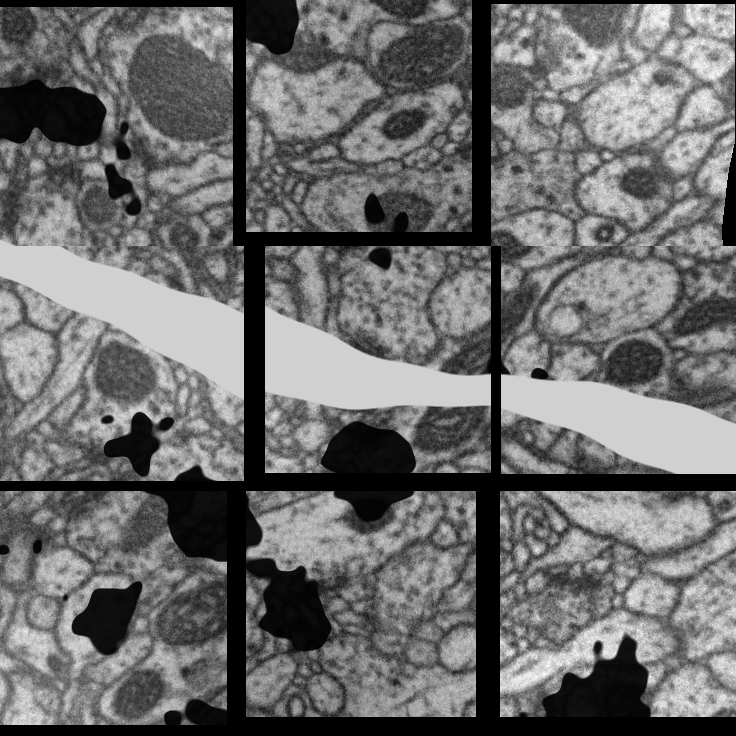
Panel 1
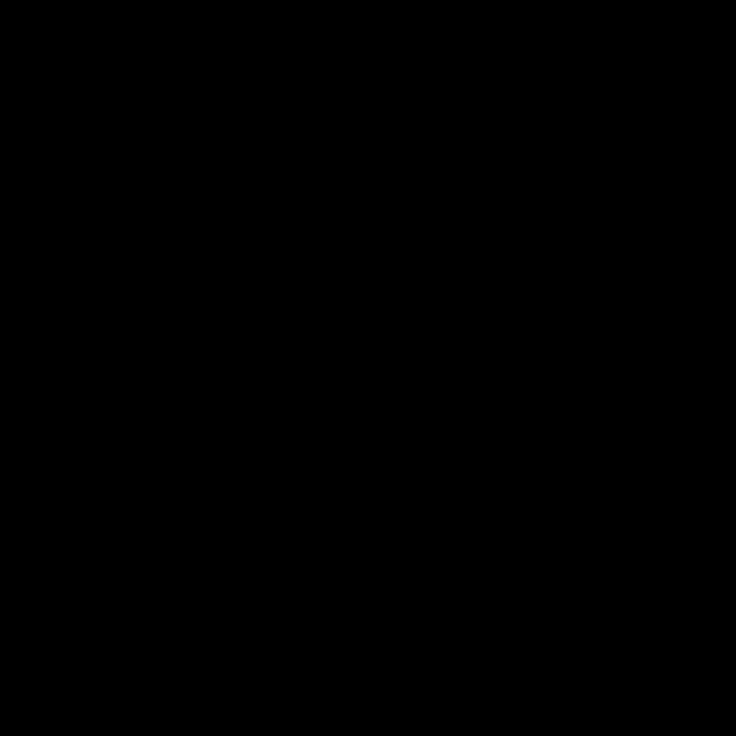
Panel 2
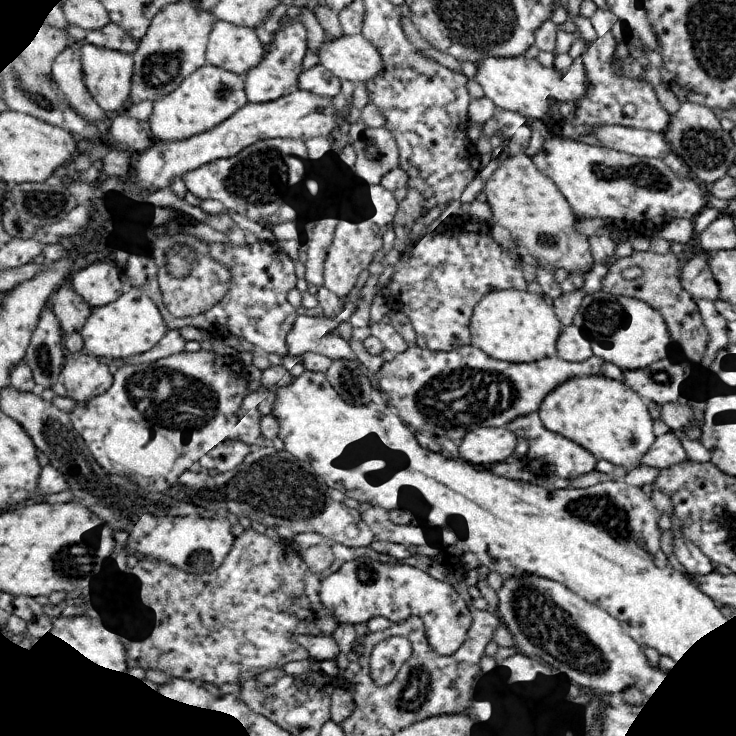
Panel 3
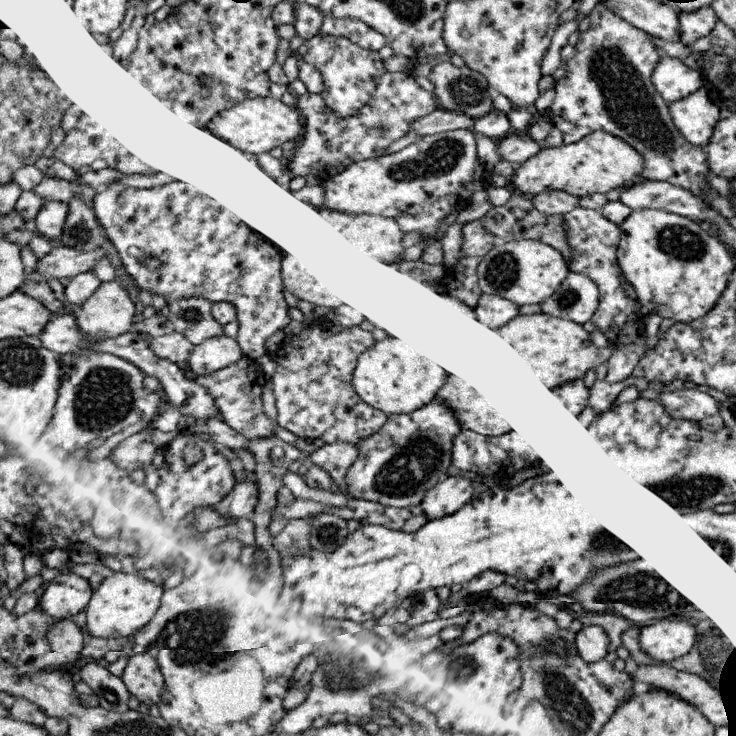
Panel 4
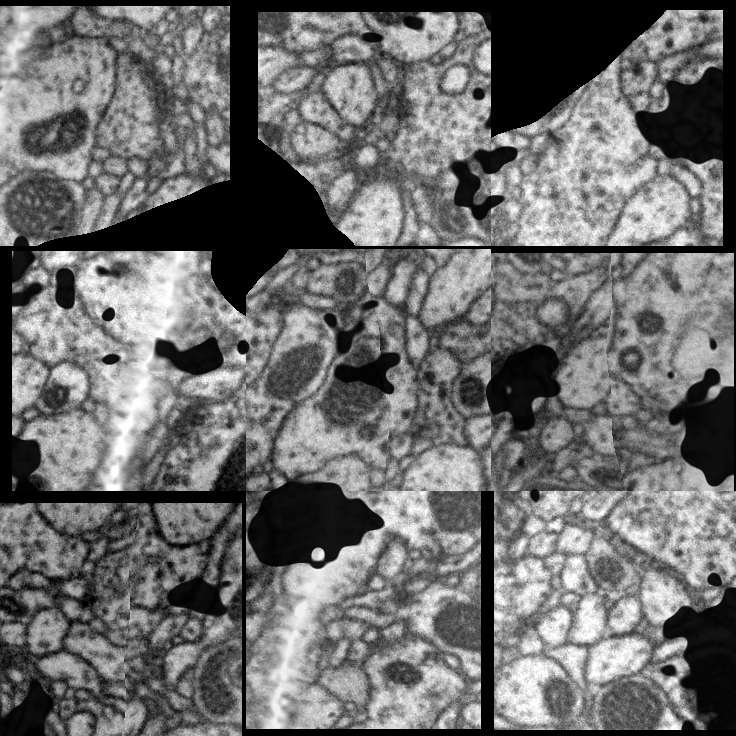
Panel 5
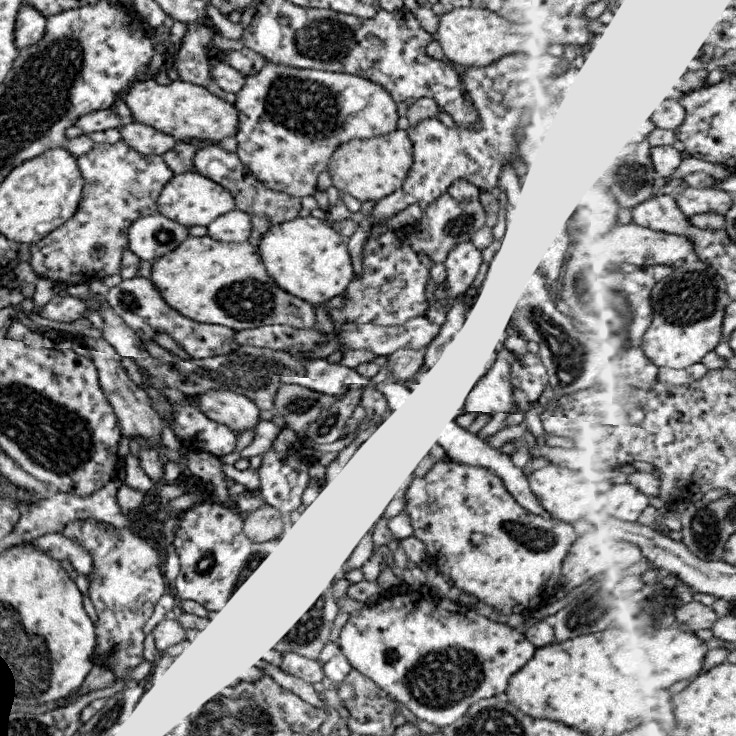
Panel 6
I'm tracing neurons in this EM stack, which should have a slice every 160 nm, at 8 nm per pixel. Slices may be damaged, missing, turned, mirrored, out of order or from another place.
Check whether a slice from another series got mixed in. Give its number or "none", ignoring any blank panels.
none

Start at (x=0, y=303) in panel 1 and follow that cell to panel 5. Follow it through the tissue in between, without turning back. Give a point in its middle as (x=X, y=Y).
(x=613, y=658)

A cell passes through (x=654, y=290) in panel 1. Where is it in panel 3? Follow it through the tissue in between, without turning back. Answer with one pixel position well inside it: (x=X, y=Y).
(x=605, y=418)

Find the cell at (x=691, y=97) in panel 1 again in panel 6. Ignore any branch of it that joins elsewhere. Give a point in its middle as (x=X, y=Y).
(x=29, y=27)

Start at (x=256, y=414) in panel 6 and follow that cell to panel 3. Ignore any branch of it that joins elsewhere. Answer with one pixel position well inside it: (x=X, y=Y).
(x=489, y=448)

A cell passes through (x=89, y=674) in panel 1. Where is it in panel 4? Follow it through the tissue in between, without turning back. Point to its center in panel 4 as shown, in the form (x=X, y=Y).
(x=143, y=675)

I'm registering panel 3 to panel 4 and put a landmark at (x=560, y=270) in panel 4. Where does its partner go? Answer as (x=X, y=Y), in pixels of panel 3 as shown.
(x=656, y=349)

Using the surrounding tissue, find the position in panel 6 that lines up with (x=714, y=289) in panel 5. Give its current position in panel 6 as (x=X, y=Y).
(x=447, y=536)

